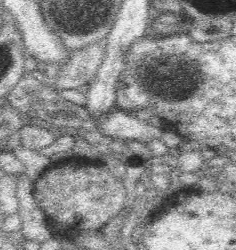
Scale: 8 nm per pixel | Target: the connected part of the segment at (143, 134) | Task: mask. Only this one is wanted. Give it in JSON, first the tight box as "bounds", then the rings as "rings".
{"bounds":[99,109,164,142],"rings":[[[120,109],[105,115],[99,129],[107,138],[120,141],[137,140],[139,142],[160,140],[164,132],[159,127],[149,124],[149,121],[138,119],[134,112],[125,112]]]}

